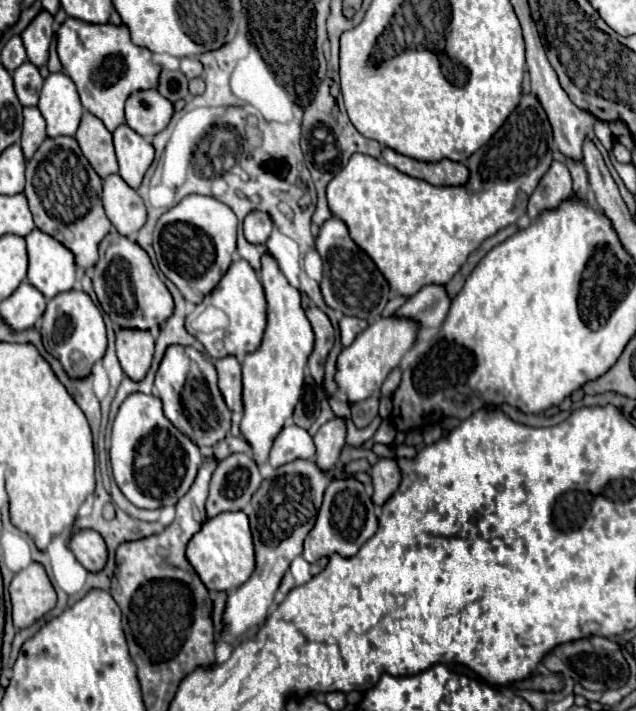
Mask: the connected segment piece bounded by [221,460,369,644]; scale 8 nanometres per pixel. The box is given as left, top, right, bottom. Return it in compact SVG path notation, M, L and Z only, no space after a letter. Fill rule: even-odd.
M315 460L289 462L289 464L273 470L273 474L263 480L261 488L253 494L251 512L249 512L253 544L255 544L255 552L257 552L255 572L251 574L251 578L243 586L239 586L233 594L229 594L225 616L223 616L225 632L223 632L221 640L233 644L239 640L239 636L247 628L251 628L255 624L263 624L267 608L273 602L273 594L275 594L283 574L287 572L291 560L295 556L301 556L301 552L303 552L303 540L315 524L315 518L321 508L323 494L325 494L329 482L343 480L343 478L355 478L363 484L369 482L369 476L363 472L347 474L343 468L321 470L315 464ZM271 534L285 534L285 538L271 540Z

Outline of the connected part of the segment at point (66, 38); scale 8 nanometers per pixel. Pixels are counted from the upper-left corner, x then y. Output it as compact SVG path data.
M69 16L57 28L57 54L63 72L77 86L83 108L101 118L111 132L125 122L125 102L131 94L159 86L161 64L153 62L151 50L133 44L125 24L89 24Z

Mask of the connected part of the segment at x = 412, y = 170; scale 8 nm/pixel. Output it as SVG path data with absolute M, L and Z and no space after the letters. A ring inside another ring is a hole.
M383 148L381 154L399 172L413 176L413 178L423 178L435 186L461 186L461 184L465 184L465 180L469 176L469 170L463 164L453 162L453 160L421 162L421 160L403 156L391 148Z

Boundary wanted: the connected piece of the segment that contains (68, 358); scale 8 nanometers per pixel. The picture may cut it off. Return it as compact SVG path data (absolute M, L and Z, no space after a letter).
M67 290L51 298L43 314L41 332L43 332L45 348L61 360L69 376L77 376L77 378L87 376L91 372L93 362L103 358L107 350L107 334L105 334L103 316L99 308L93 304L93 300L83 290Z

